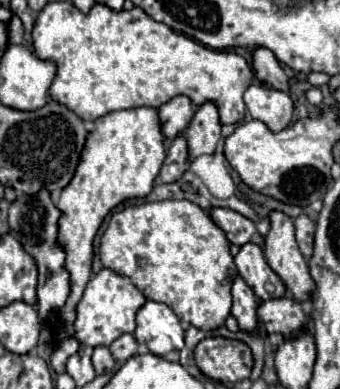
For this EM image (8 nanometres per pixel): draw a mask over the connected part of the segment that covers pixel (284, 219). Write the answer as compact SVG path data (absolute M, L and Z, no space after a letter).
M272 210L268 214L270 230L264 236L264 258L270 268L282 278L296 300L310 298L314 282L308 274L306 258L294 240L294 222L288 214Z

